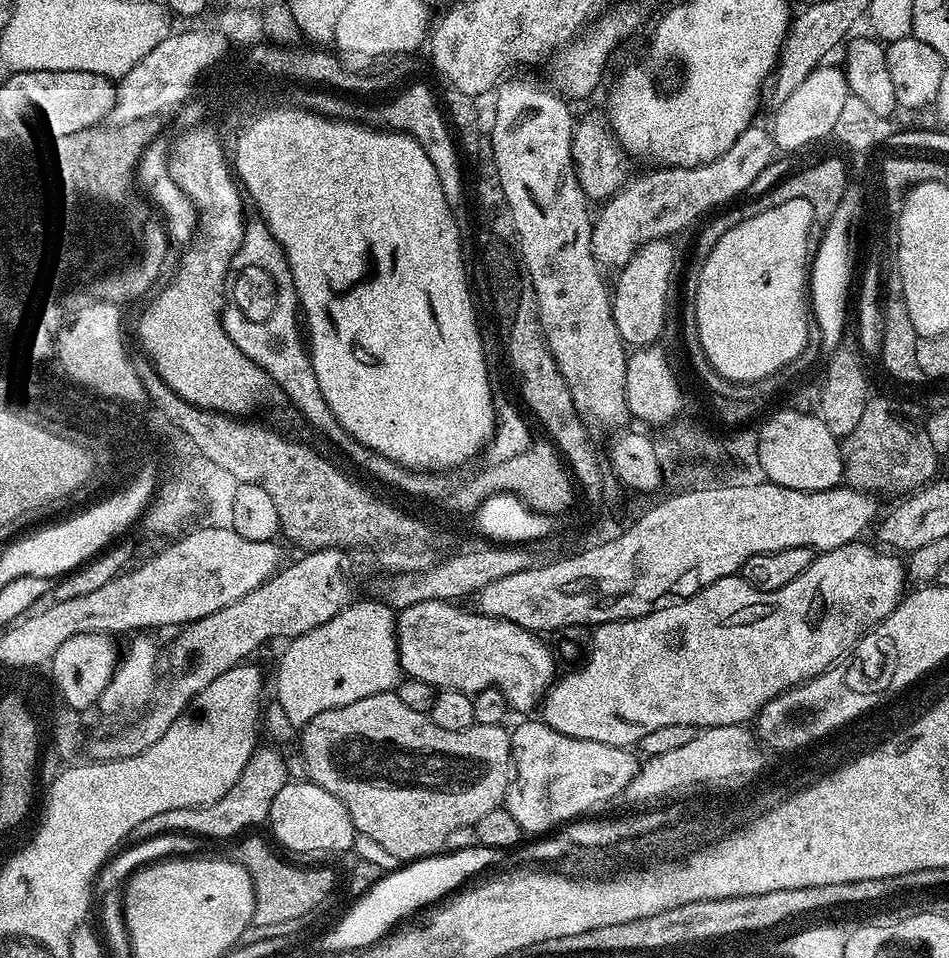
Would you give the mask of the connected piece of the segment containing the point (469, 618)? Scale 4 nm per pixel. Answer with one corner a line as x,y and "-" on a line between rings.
423,600
414,606
406,606
399,609
396,618
396,645
398,646
398,654
400,655
400,670
401,673
409,680
417,680
418,682
426,682
433,684
438,690
449,688
450,690
458,690
459,692
466,692
475,694
486,690
487,688
497,688
502,695
508,700
509,709
516,708
520,714
528,714
532,707
539,705
544,697
548,695
548,689
552,687
554,681
557,679
558,671
556,672
556,660
552,657
552,652
543,644
541,637
534,632
527,632
522,626
518,626
509,620
500,620
497,616
483,616
480,611
472,610
467,612
466,609
460,608
464,606
457,606
455,603
446,600

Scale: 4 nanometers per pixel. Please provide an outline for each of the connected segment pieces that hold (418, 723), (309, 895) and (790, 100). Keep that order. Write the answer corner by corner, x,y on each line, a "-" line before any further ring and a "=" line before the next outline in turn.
395,691
382,694
370,694
358,702
350,702
346,706
338,706
334,710
322,710
322,714
314,714
310,722
305,724
300,736
300,752
304,755
304,768
308,771
307,779
311,783
322,786
322,790
330,790
342,806
350,814
357,833
368,840
373,840
375,847
381,852
394,854
398,862
411,862
422,860
425,856
435,856
444,848
446,838
454,834
454,830
462,830
462,826
474,826
478,818
482,818
495,808
504,803
504,795
508,792
508,781
512,778
514,765
512,763
512,737
509,729
504,724
471,724
466,730
442,730
442,726
434,723
431,715
410,710
398,698
=
256,834
245,835
239,841
241,844
238,862
248,871
252,879
254,914
257,915
257,920
261,923
275,924
278,920
283,920
286,924
290,916
295,916
299,921
300,912
304,912
304,909
319,909
320,903
331,894
332,887
336,884
335,874
328,868
299,868
296,864
287,864
272,853
273,845
267,839
259,840
252,835
=
823,64
817,67
794,93
777,105
770,131
772,140
781,153
794,152
831,135
839,111
842,110
843,103
850,93
843,69
837,65
836,67
830,65

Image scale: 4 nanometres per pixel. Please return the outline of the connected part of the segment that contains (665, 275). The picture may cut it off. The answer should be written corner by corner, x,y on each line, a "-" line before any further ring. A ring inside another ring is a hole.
665,238
652,240
644,244
630,258
626,267
619,269
616,280
616,288
611,289
612,313
614,314
614,326
618,326
618,334
625,345
628,346
652,346
657,343
660,331
664,328
664,315
668,312
668,291
672,288
672,271
676,268
676,252
672,249
673,241

